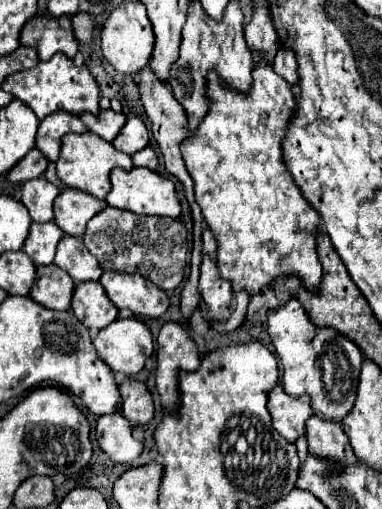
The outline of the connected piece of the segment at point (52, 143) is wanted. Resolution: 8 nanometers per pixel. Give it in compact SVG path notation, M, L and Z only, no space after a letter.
M57 111L55 115L49 115L41 121L37 131L37 149L49 159L57 161L59 155L59 143L65 133L83 133L87 127L81 123L77 115L67 115L65 111Z

